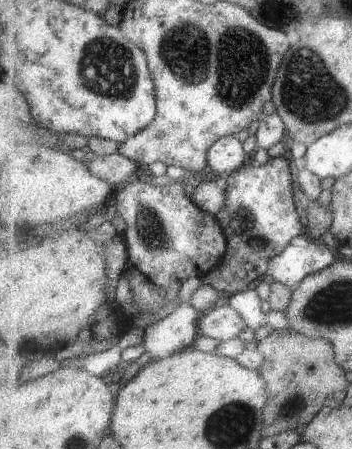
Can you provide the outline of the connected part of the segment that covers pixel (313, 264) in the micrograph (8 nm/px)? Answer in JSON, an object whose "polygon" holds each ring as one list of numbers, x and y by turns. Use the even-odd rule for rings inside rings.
{"polygon":[[299,235,284,251,268,261,268,274,274,282,295,289,307,276,334,263,334,253,327,245]]}

